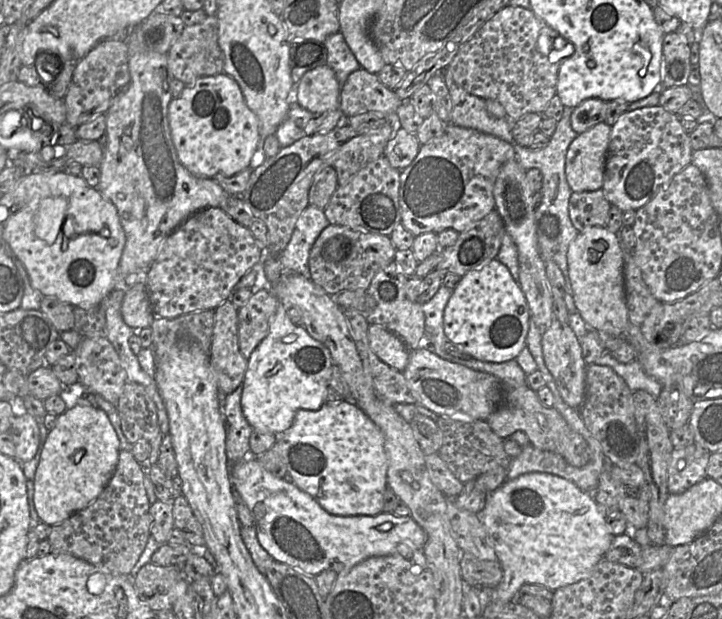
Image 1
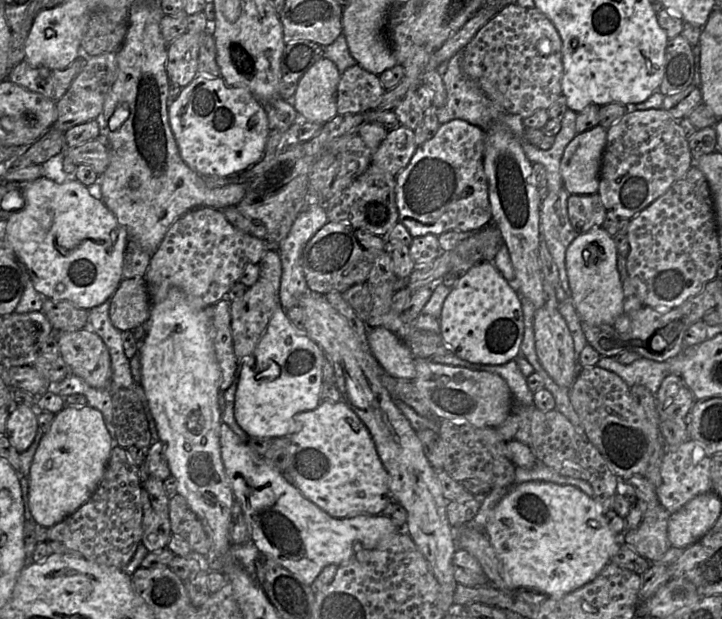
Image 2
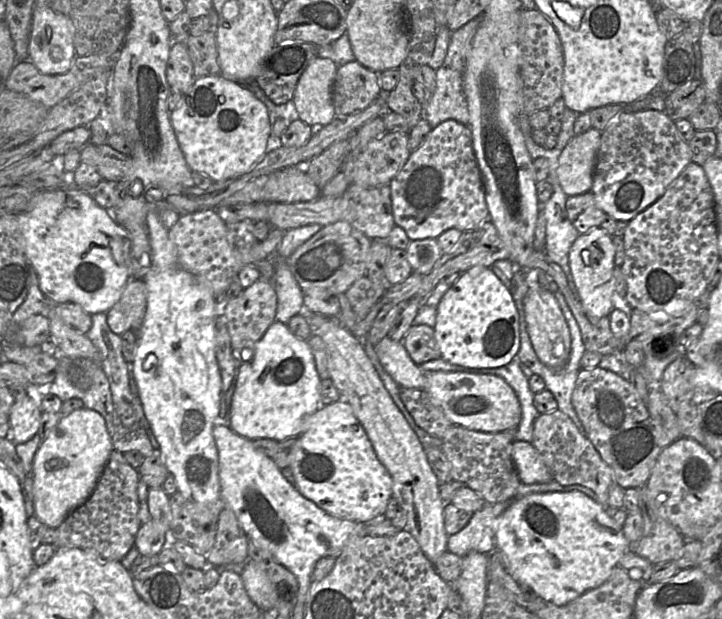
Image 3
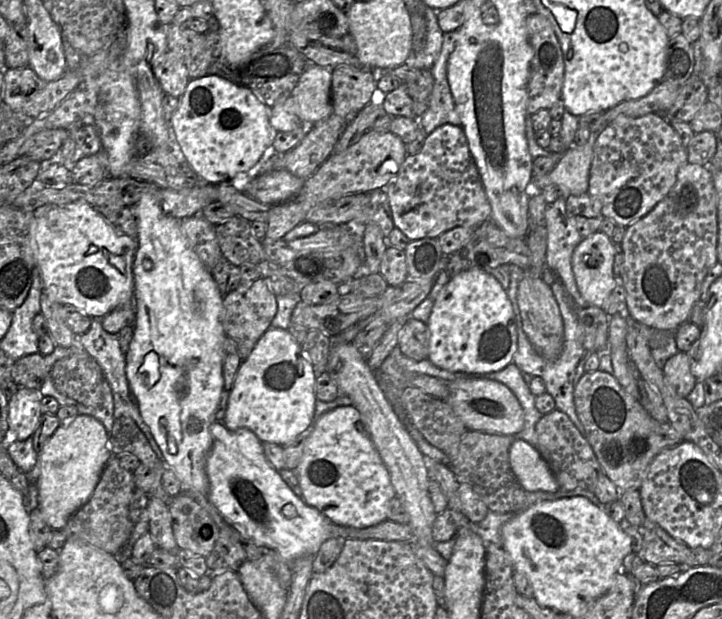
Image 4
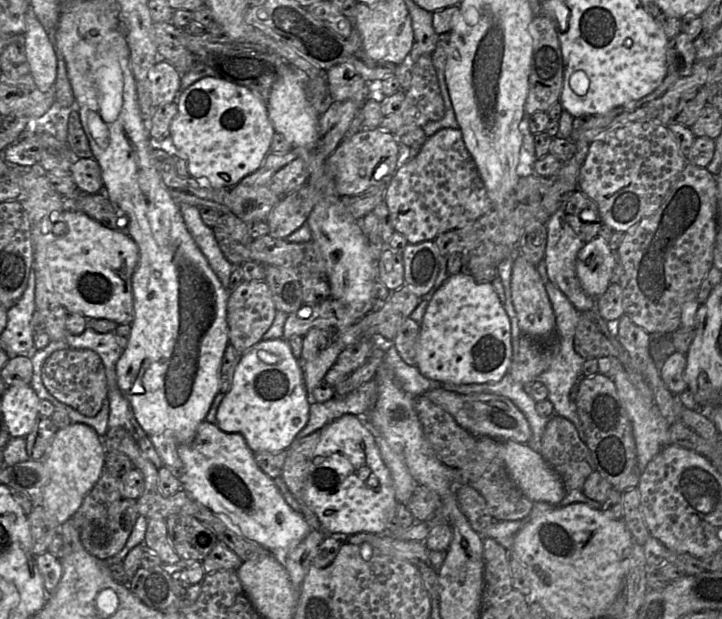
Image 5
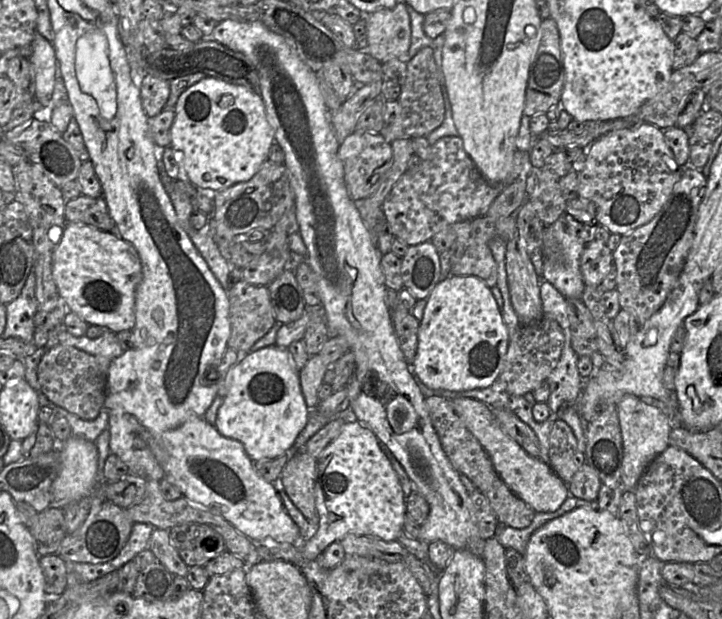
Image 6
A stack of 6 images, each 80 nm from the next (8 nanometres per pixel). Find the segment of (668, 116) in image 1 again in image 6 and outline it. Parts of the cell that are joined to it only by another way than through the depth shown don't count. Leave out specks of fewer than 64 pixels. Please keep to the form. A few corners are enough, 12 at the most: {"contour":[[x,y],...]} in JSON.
{"contour":[[640,123],[586,150],[579,197],[623,236],[662,209],[682,168]]}

